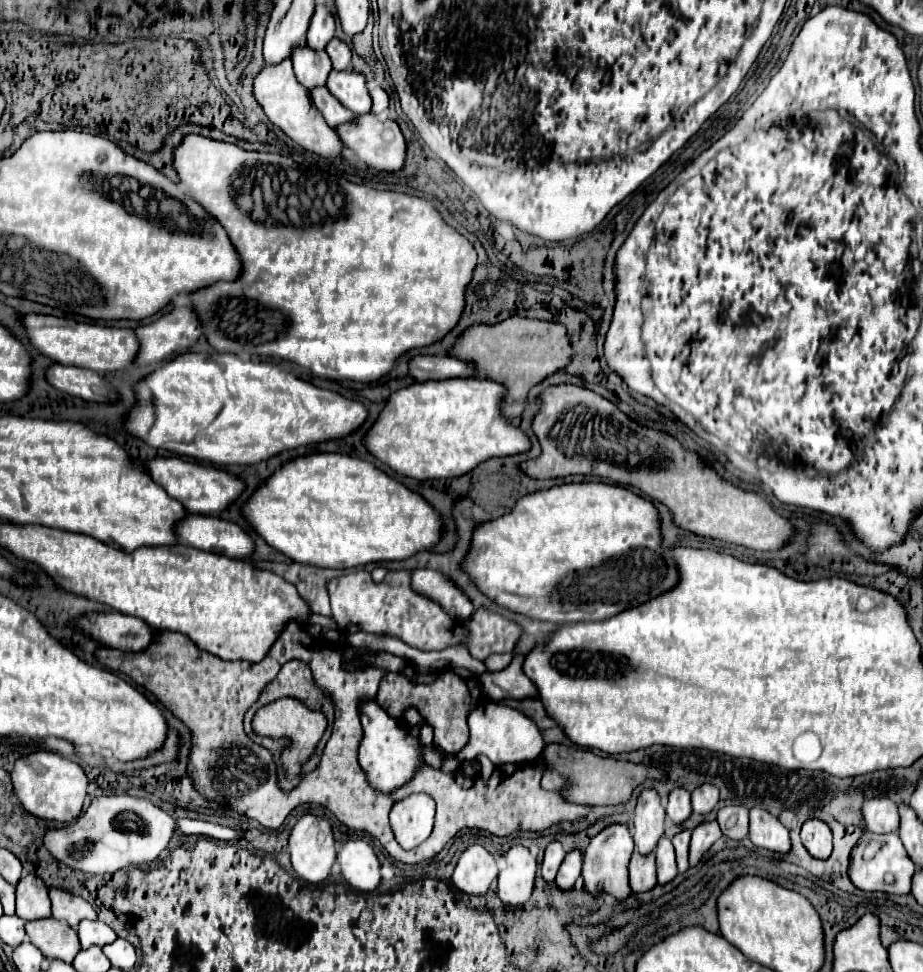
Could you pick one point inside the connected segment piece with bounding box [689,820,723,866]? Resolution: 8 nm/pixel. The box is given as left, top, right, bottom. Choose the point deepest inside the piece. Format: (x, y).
(706, 833)

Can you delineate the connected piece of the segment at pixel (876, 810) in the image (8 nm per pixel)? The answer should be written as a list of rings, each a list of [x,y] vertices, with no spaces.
[[[871,798],[869,802],[865,802],[861,814],[865,818],[865,826],[869,832],[887,834],[897,832],[899,828],[897,804],[889,802],[889,798]]]

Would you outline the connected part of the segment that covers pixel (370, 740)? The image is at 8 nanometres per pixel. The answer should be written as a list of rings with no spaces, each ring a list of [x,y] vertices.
[[[369,700],[361,706],[361,724],[363,724],[363,738],[357,752],[357,762],[361,770],[367,776],[369,786],[375,792],[381,794],[393,794],[393,790],[399,790],[407,782],[413,780],[413,776],[425,766],[423,760],[423,748],[433,744],[433,728],[429,724],[423,724],[419,734],[413,736],[403,720],[395,720],[393,716],[385,714],[381,706],[377,706],[375,700]]]

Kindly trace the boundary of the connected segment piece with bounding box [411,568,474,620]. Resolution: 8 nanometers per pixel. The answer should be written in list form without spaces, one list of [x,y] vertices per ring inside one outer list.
[[[411,570],[411,588],[413,592],[431,598],[439,606],[443,606],[443,610],[453,619],[466,620],[474,611],[467,596],[435,570]]]

